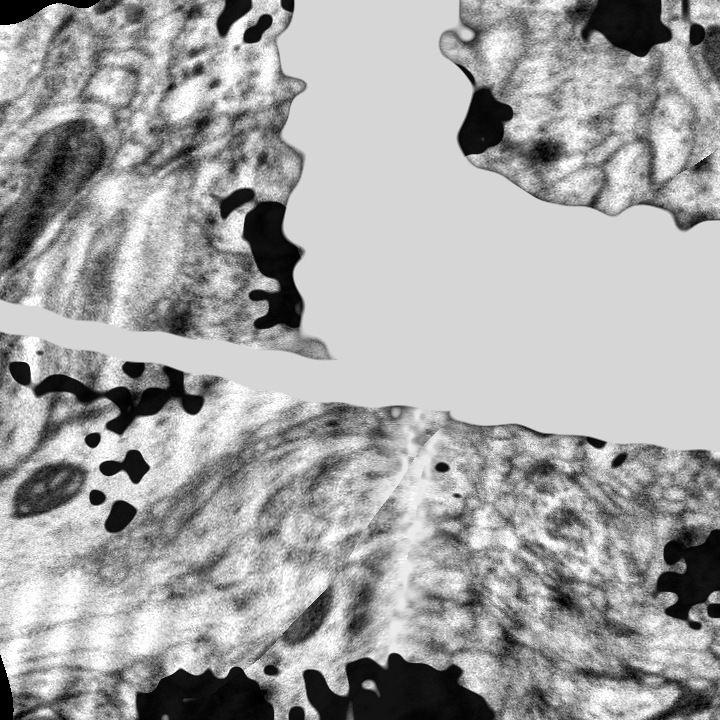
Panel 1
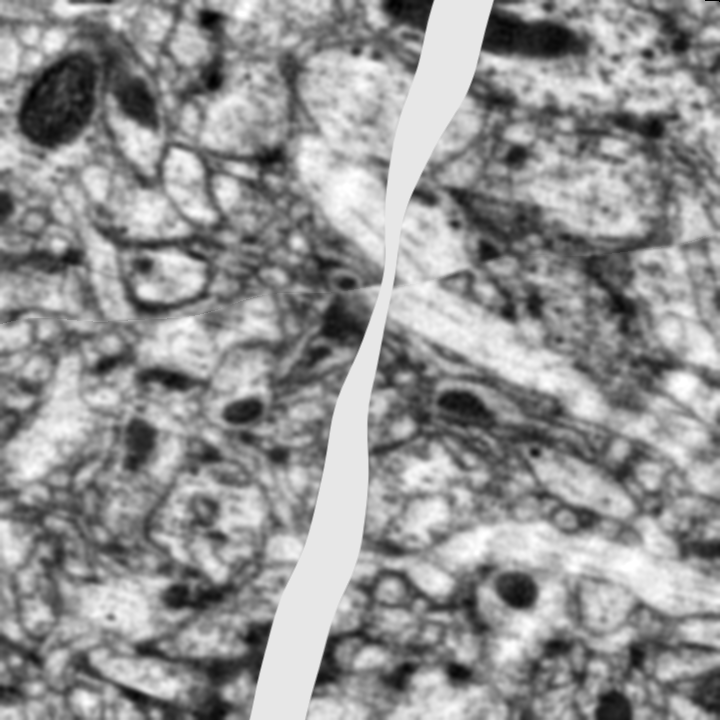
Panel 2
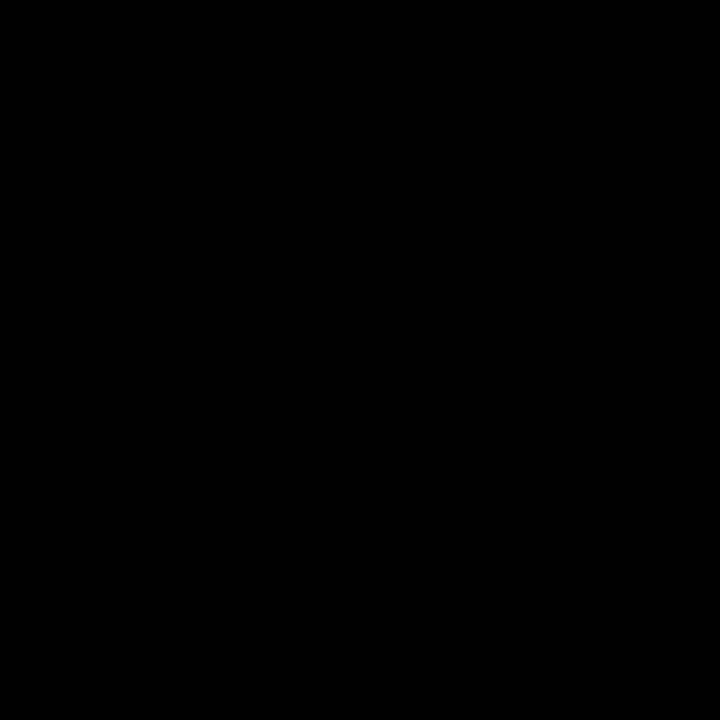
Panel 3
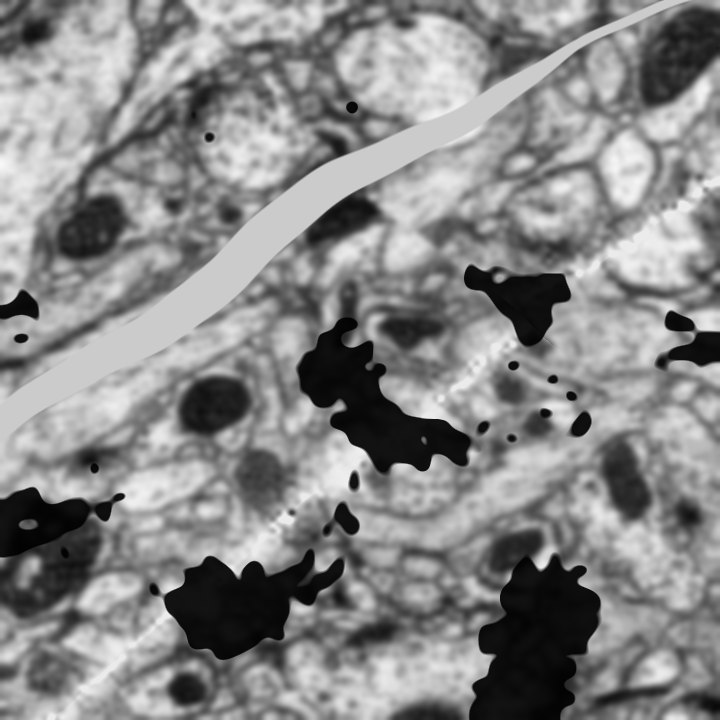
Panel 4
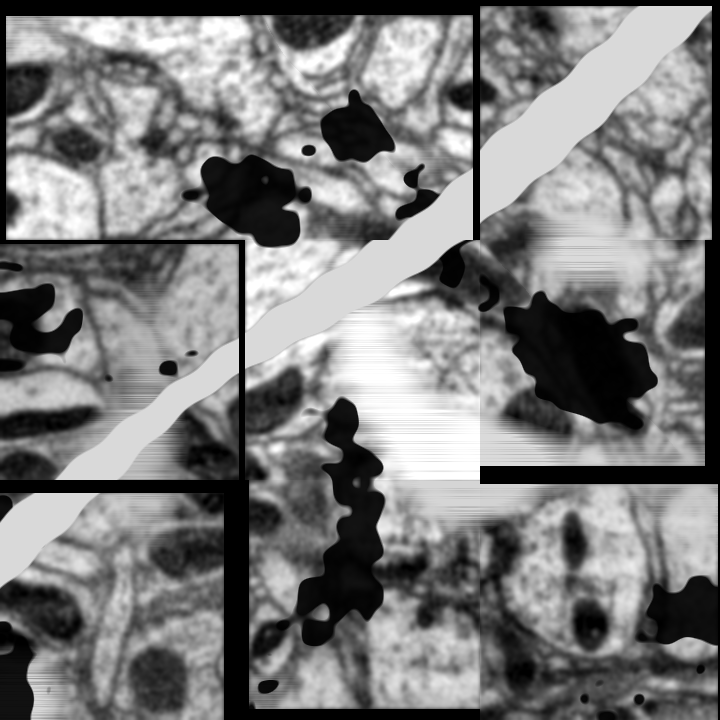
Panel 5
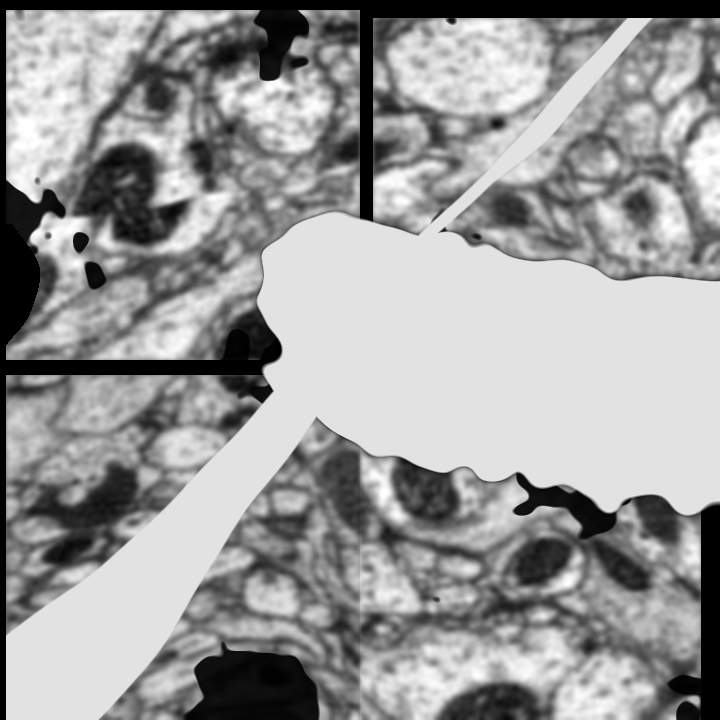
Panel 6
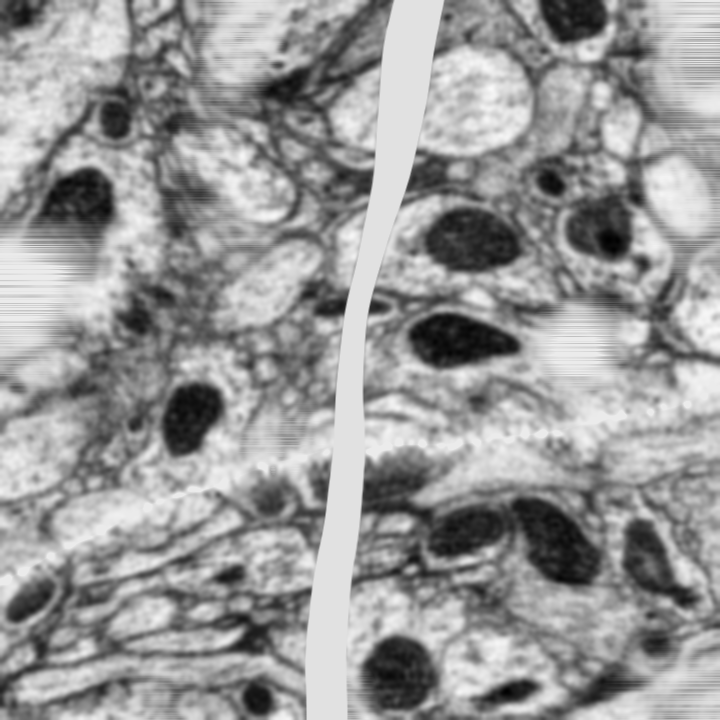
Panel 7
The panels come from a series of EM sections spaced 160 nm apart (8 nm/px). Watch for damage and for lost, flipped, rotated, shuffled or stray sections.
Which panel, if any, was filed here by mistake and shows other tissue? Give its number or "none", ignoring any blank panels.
5

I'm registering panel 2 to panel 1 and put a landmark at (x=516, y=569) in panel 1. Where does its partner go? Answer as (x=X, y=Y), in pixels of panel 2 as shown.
(x=261, y=577)

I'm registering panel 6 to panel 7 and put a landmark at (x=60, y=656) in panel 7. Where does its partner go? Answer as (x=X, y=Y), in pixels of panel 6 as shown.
(x=200, y=642)

